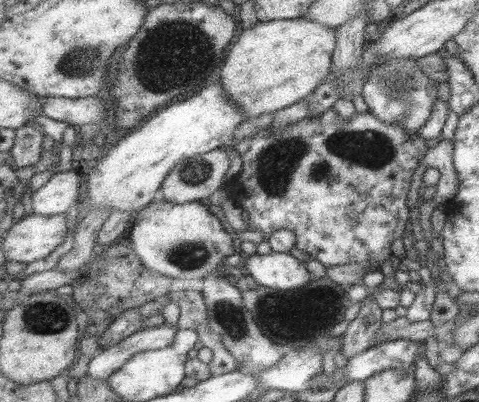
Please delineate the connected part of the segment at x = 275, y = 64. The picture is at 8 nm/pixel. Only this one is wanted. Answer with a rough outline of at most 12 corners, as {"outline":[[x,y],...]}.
{"outline":[[257,22],[217,81],[243,121],[313,93],[335,28]]}

